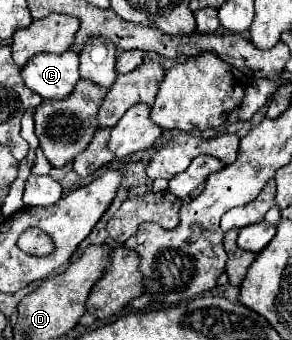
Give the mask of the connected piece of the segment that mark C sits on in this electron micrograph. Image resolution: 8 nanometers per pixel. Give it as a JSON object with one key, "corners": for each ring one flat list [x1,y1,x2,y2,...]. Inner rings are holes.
{"corners":[[38,53,20,71,24,85,44,99,64,99,80,79,78,53]]}

